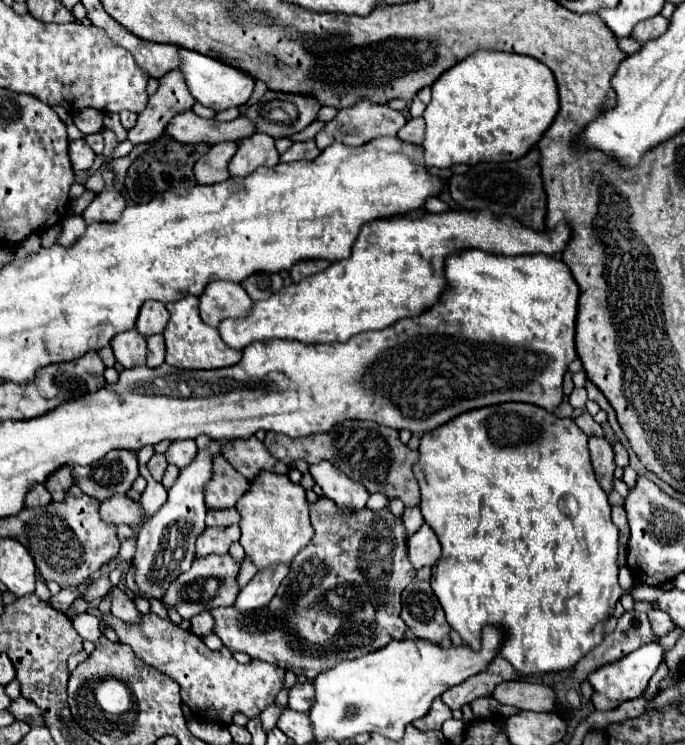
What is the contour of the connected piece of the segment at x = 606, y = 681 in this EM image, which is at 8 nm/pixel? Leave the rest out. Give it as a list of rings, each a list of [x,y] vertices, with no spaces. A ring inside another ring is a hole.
[[[655,641],[649,643],[629,655],[625,655],[623,659],[615,661],[613,665],[605,665],[605,669],[597,669],[597,673],[593,673],[593,677],[589,677],[589,683],[593,685],[593,705],[599,711],[609,711],[615,709],[619,703],[641,697],[643,691],[647,689],[649,679],[653,677],[653,673],[659,669],[659,665],[663,663],[663,647]]]

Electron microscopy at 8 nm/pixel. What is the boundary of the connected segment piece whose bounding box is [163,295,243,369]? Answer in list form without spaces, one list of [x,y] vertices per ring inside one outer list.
[[[187,295],[175,303],[169,303],[167,309],[171,313],[171,321],[167,329],[163,331],[163,337],[167,341],[167,357],[165,363],[179,367],[179,369],[219,369],[219,367],[231,367],[241,361],[241,353],[231,349],[219,335],[215,327],[209,327],[199,317],[199,299],[193,295]]]

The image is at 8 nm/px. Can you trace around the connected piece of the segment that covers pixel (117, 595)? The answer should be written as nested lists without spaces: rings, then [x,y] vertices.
[[[111,587],[109,591],[109,597],[111,597],[111,613],[127,623],[133,623],[141,613],[135,609],[133,601],[127,597],[127,593],[119,587]]]

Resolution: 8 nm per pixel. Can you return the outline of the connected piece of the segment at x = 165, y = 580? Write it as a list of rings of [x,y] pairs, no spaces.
[[[217,439],[211,441],[205,449],[197,451],[197,457],[193,463],[181,469],[179,479],[169,489],[167,503],[143,525],[139,539],[137,539],[137,553],[135,553],[135,569],[137,569],[137,583],[143,591],[143,597],[157,597],[161,599],[165,593],[165,587],[173,579],[177,579],[183,571],[187,571],[195,559],[195,541],[205,531],[205,501],[203,501],[203,489],[209,483],[213,475],[213,457],[221,453],[223,445],[231,443],[231,439]]]

